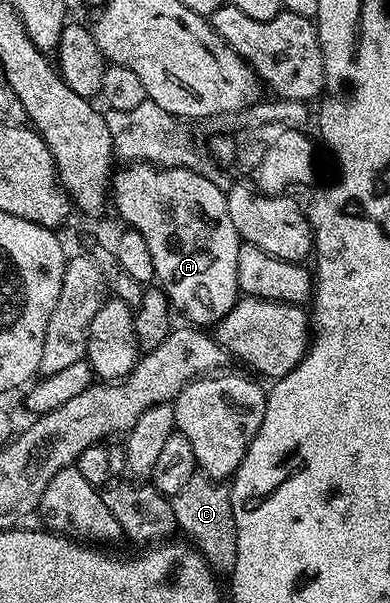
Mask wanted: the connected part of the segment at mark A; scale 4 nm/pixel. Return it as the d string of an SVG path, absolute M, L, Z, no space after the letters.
M130 163L122 166L122 168L122 171L120 168L111 179L111 203L114 208L117 206L118 217L125 222L124 226L126 228L138 231L143 237L143 241L147 241L147 245L151 249L151 261L155 261L156 282L159 284L160 290L164 291L168 297L172 310L176 314L178 311L185 318L182 320L188 321L198 328L212 328L220 319L227 317L227 313L231 313L231 309L236 305L239 298L237 270L239 269L239 249L243 240L235 229L235 225L231 222L231 213L227 213L226 192L207 177L203 177L191 169L183 169L182 167L152 167L150 163Z

